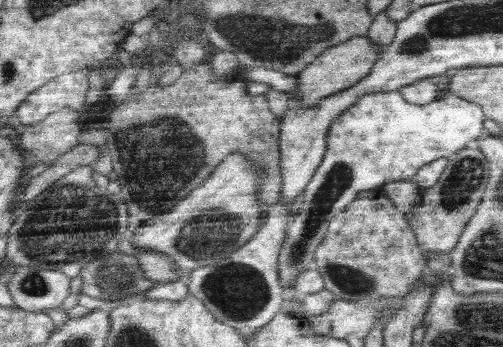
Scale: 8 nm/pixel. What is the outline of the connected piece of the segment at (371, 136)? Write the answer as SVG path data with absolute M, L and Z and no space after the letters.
M399 91L373 92L359 97L351 107L343 111L339 118L331 121L331 127L327 129L327 152L322 165L315 171L313 178L303 191L303 203L298 209L295 218L291 218L291 224L287 228L287 236L283 240L283 246L279 250L279 282L284 289L291 289L293 279L301 272L314 268L315 251L319 243L326 238L331 219L340 211L357 201L366 191L380 190L385 182L405 181L418 174L421 168L433 160L450 158L455 152L465 148L471 140L481 138L483 122L485 122L484 110L473 101L463 97L443 94L433 102L416 105L407 101Z

